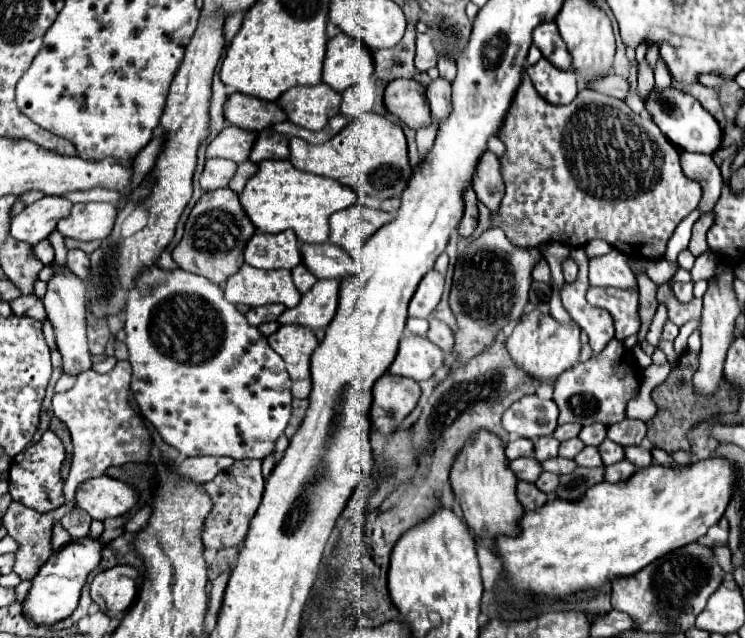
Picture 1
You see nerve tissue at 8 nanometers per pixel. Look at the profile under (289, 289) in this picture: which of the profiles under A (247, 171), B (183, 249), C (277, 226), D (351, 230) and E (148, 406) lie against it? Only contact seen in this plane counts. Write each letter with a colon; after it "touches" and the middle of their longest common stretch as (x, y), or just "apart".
A: apart
B: touches (233, 273)
C: apart
D: apart
E: touches (225, 297)

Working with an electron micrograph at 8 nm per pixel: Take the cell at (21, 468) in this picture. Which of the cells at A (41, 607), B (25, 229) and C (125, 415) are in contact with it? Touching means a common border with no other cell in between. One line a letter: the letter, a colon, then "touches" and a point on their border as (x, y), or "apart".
A: apart
B: apart
C: touches (63, 492)

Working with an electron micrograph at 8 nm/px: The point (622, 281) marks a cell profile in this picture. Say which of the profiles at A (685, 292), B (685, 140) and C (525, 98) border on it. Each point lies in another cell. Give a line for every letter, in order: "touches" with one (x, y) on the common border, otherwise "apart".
A: apart
B: apart
C: touches (622, 252)

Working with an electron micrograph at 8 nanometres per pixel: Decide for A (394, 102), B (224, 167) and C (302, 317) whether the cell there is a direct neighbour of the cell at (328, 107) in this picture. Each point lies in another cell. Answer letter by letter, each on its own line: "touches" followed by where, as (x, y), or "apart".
A: apart
B: apart
C: apart

